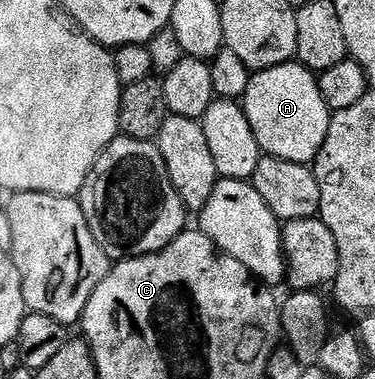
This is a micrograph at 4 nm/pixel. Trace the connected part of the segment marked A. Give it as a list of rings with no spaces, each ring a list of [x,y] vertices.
[[[299,61],[278,64],[274,68],[257,70],[242,99],[244,115],[254,128],[254,140],[267,157],[290,160],[303,166],[315,163],[318,152],[326,140],[333,111],[322,100],[317,75]]]

